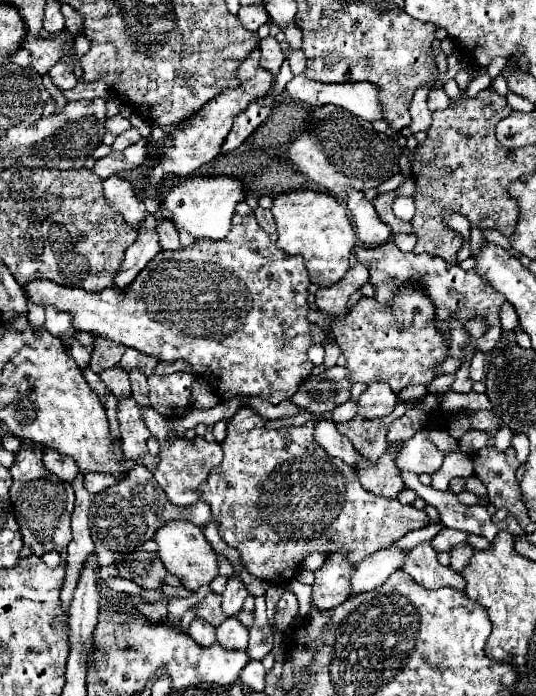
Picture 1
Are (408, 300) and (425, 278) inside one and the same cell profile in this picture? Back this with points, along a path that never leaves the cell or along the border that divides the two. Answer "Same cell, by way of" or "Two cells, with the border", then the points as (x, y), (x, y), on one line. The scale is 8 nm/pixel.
Two cells, with the border (381, 304), (391, 306), (395, 295), (401, 291), (401, 287), (415, 286), (420, 288), (424, 296), (428, 297), (428, 300), (431, 300), (435, 311)

